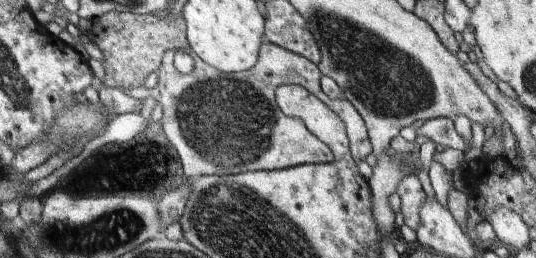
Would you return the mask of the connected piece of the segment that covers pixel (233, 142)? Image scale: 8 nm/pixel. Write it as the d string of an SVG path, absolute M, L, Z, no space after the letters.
M263 41L258 62L248 71L224 73L207 64L195 51L187 45L166 52L162 66L157 73L157 82L163 107L161 126L165 130L167 140L175 146L185 176L198 177L201 175L232 175L245 171L274 171L309 163L328 163L333 160L333 153L321 140L317 140L310 130L305 128L305 122L295 116L287 116L278 107L277 88L283 85L298 84L309 92L317 95L344 122L348 136L348 144L355 162L364 160L372 152L372 144L364 118L357 109L344 97L331 99L321 89L319 80L321 69L312 60L291 52L289 49Z

